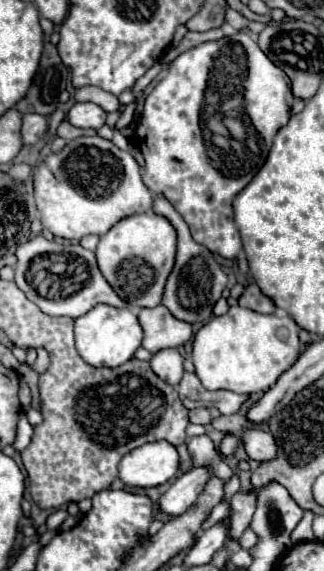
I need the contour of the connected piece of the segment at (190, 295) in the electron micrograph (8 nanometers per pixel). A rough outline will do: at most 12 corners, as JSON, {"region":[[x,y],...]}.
{"region":[[164,197],[154,213],[178,233],[162,305],[204,323],[228,277]]}

